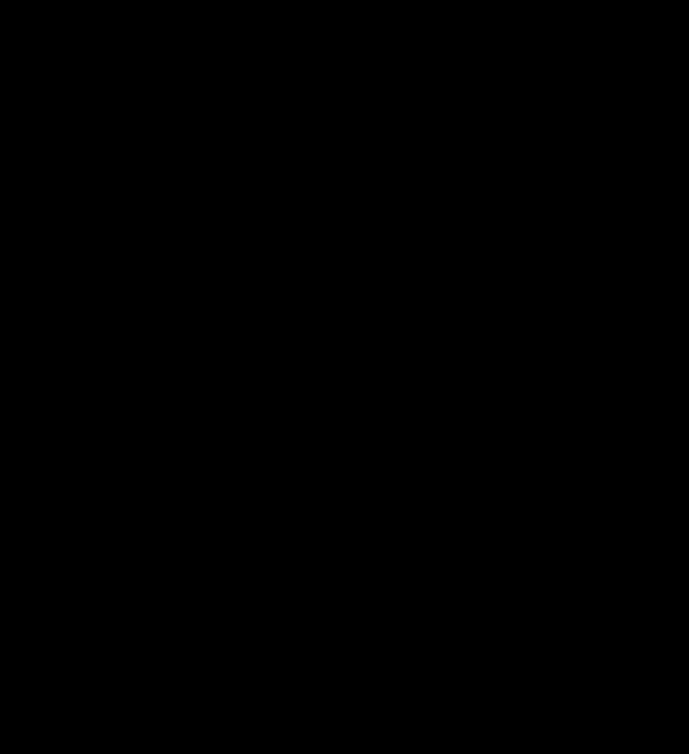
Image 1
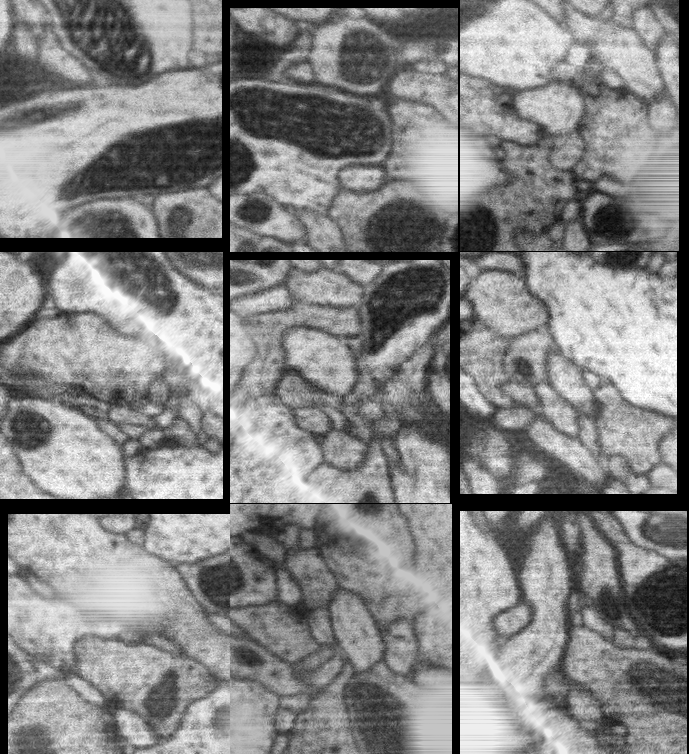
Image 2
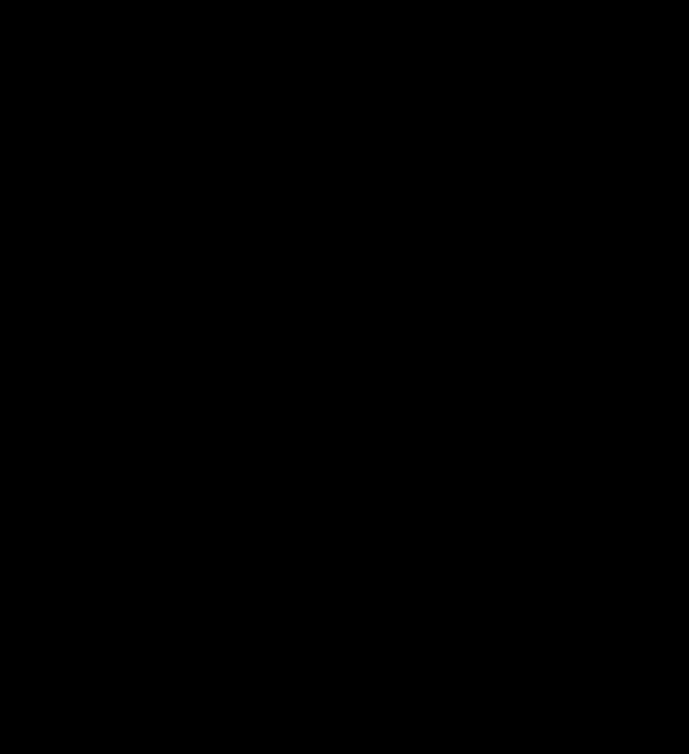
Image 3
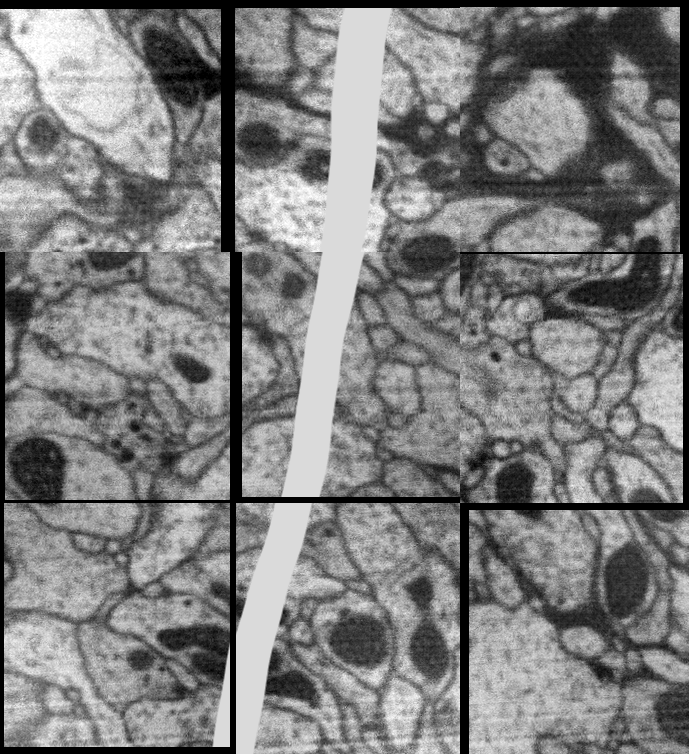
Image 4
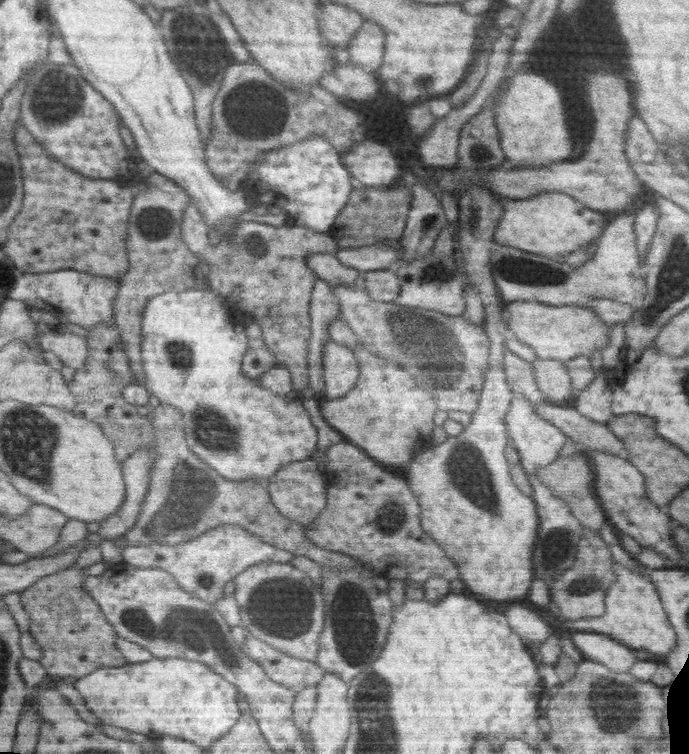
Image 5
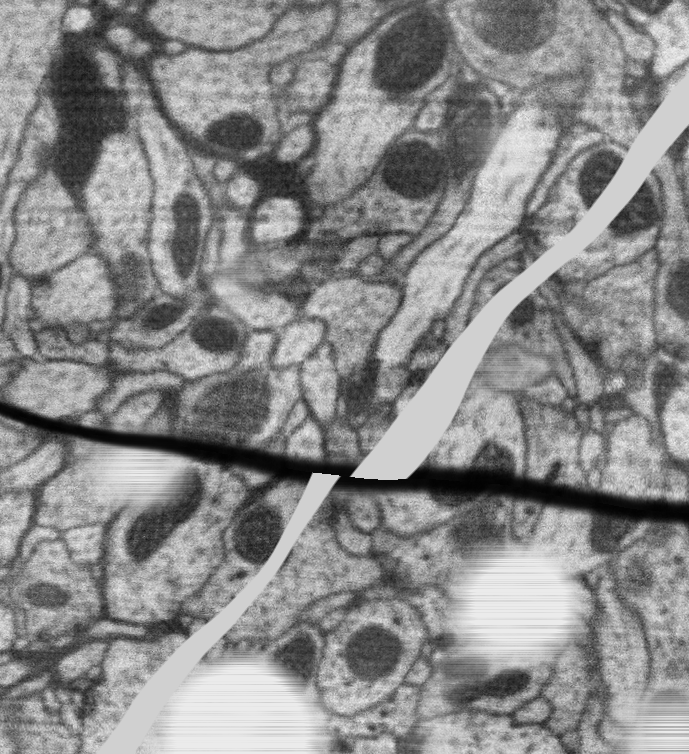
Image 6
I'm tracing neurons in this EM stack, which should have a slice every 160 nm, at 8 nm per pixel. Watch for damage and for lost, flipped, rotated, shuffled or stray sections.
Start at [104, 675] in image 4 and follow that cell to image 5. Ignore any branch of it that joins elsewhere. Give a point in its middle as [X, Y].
[76, 640]

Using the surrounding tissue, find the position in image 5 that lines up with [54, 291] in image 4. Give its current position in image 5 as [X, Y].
[37, 257]

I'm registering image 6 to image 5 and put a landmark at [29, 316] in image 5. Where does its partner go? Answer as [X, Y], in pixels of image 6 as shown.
[633, 413]

